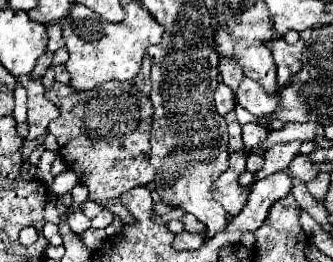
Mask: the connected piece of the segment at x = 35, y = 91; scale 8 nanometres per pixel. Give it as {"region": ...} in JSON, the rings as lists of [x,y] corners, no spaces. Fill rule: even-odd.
{"region":[[[23,76],[19,84],[27,90],[27,110],[29,110],[27,126],[29,126],[29,138],[33,140],[37,136],[47,134],[49,122],[59,116],[59,108],[43,96],[45,88],[41,86],[39,80],[29,80],[27,76]]]}

